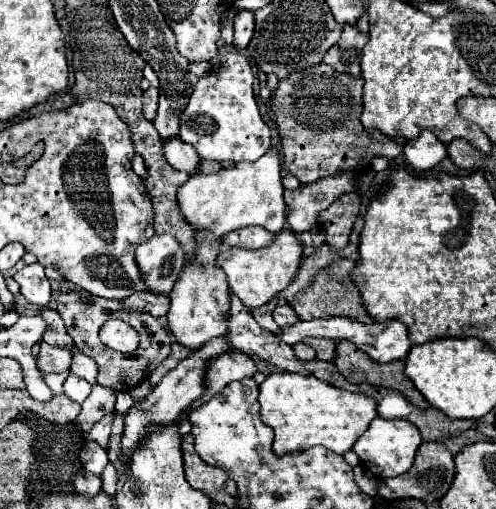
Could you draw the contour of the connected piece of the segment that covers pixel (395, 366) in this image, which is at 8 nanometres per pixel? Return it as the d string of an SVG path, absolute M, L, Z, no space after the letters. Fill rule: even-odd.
M337 341L333 365L343 373L349 383L369 383L377 387L387 387L405 395L415 407L429 407L425 397L415 389L415 385L403 375L403 361L377 363L367 353L359 351L353 341Z

